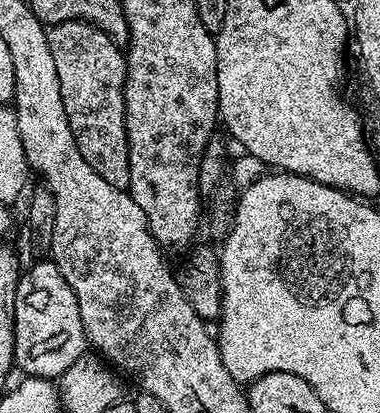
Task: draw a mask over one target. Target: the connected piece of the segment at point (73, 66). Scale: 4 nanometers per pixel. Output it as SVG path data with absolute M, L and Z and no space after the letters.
M81 19L52 24L47 34L51 57L55 57L55 73L59 73L59 93L63 93L67 125L71 125L83 161L87 161L103 181L128 188L131 165L125 128L126 52L117 47L107 33Z

